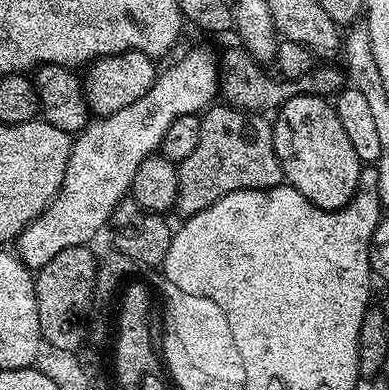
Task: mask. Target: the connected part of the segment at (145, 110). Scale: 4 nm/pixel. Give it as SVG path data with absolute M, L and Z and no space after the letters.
M192 49L171 68L155 75L144 98L116 110L116 114L95 119L73 137L62 189L17 238L16 255L29 269L48 266L60 250L89 245L89 240L111 223L116 206L127 199L140 162L161 149L168 126L181 116L201 113L219 95L219 63L219 57L208 49Z

